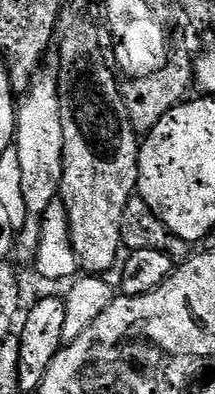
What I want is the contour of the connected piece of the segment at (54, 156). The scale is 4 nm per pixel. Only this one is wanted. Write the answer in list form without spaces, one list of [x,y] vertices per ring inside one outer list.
[[[39,71],[30,91],[21,97],[16,108],[16,147],[20,158],[20,188],[24,194],[26,220],[16,232],[16,256],[33,261],[42,241],[42,216],[59,199],[62,191],[62,155],[64,154],[64,126],[62,107],[58,97],[58,77],[53,71]]]

